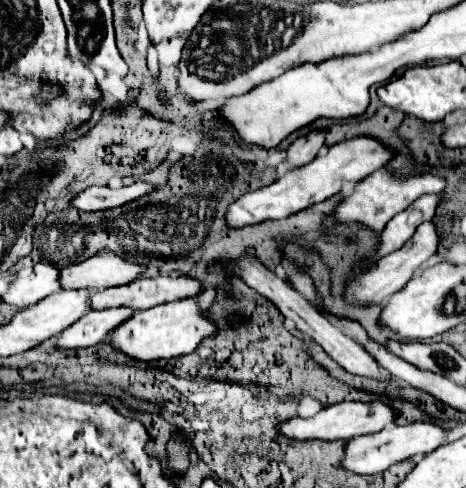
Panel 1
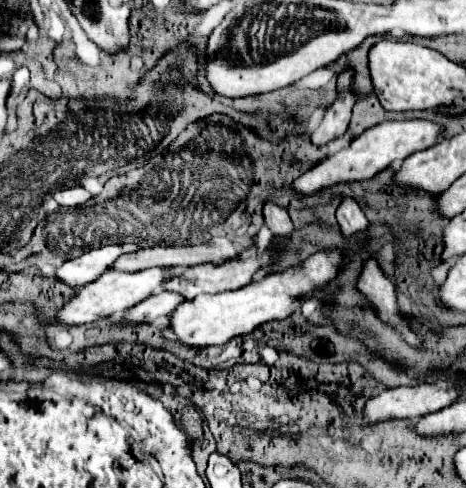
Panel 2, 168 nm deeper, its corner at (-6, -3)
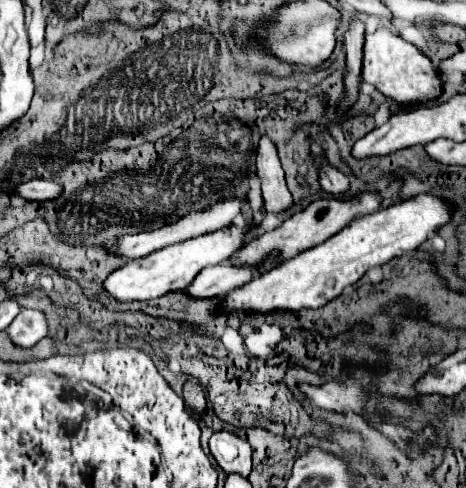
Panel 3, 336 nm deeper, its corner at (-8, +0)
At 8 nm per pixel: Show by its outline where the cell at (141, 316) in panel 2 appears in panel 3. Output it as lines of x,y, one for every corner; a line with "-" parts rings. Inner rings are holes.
274,250
268,254
266,260
262,260
256,266
252,266
252,264
208,266
194,278
194,282
186,288
186,292
194,298
210,298
210,296
228,294
228,292
244,286
246,282
250,282
254,276
260,276
260,274
272,270
278,264
278,258
280,258
280,252

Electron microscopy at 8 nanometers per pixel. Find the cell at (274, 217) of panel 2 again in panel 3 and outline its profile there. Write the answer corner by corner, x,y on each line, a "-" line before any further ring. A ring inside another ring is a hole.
262,136
256,154
256,172
262,178
262,198
266,202
266,212
282,212
292,206
292,196
284,182
284,170
274,142

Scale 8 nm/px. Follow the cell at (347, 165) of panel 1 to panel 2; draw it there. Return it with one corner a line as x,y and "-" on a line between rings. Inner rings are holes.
414,119
414,121
384,121
380,125
374,125
352,139
352,143
334,153
332,157
326,157
316,167
306,171
302,177
298,177
292,183
292,189
298,195
316,195
322,189
328,189
338,183
352,183
352,181
366,181
384,171
394,161
404,161
406,155
412,155
416,151
428,149
434,145
436,135
440,131
440,125
426,121
426,119

